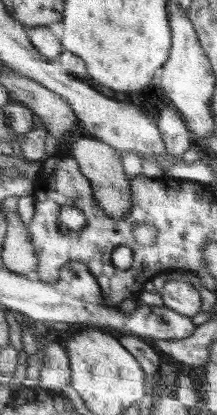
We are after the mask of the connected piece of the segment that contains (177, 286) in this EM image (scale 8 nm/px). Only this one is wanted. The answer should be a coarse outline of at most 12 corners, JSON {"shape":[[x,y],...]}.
{"shape":[[167,280],[163,305],[192,318],[201,295],[189,281]]}

